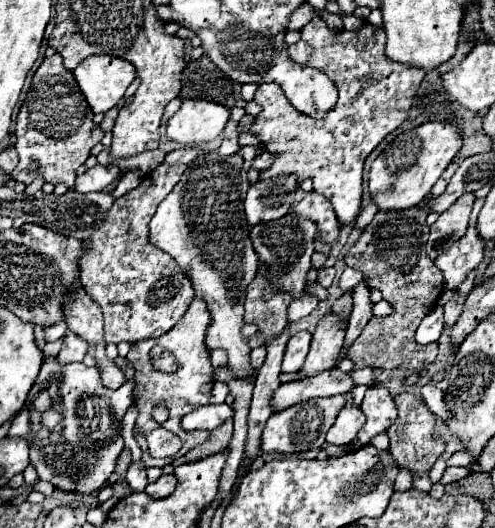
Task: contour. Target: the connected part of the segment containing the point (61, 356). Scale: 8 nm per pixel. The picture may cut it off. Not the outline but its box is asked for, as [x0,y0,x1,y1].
[58,329,88,365]

